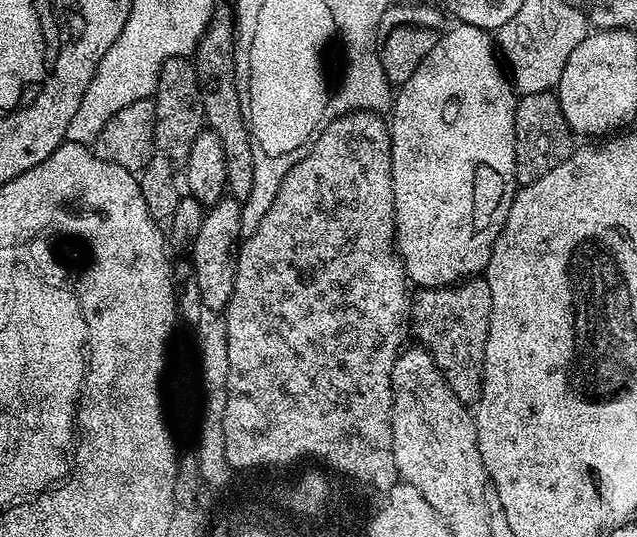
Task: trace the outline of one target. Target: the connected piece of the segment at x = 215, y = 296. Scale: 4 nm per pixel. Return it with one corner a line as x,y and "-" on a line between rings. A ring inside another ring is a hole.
229,195
221,197
215,205
209,206
200,226
200,235
192,242
192,260
196,271
196,284
200,287
203,310
218,315
230,304
236,287
238,270
238,250
240,248
240,223
242,222
243,202

